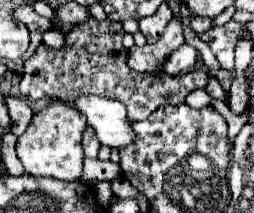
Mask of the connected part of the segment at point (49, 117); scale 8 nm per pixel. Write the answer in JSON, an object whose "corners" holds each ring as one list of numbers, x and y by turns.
{"corners":[[51,103,33,115,27,131,17,139,17,157,25,171,35,177,53,177,61,181,77,181,83,173,81,137,85,131,85,115,67,103]]}

